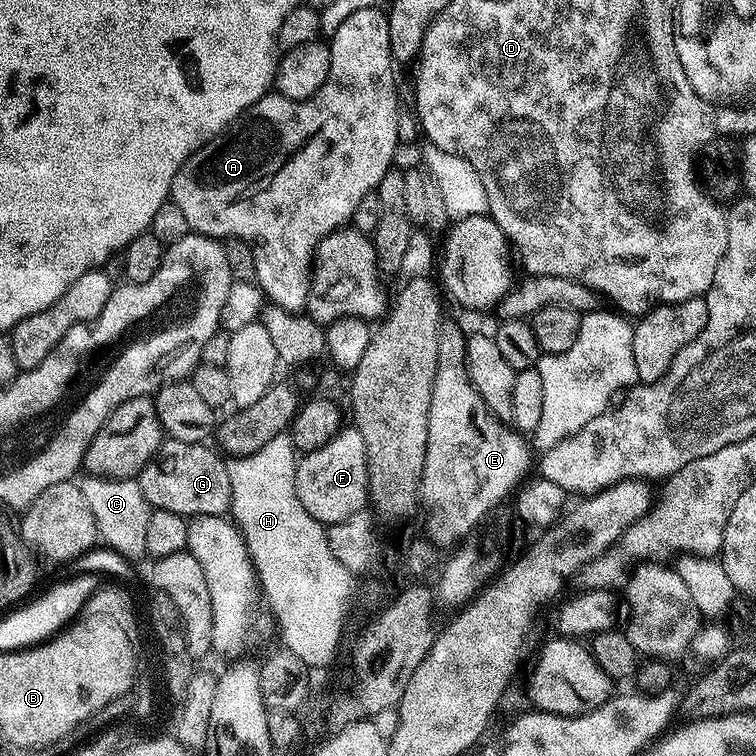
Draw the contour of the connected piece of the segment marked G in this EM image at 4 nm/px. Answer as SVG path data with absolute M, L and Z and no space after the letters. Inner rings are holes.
M168 438L147 466L140 469L139 482L146 502L153 508L170 510L174 514L193 516L223 516L231 509L232 491L225 457L207 443L187 444Z

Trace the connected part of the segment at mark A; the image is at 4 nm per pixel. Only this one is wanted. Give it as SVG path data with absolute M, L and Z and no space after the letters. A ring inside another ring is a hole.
M380 6L356 10L345 21L341 22L336 32L330 36L330 74L326 74L326 82L309 100L291 100L279 94L269 94L254 102L233 122L227 130L219 132L206 146L202 146L187 162L180 167L172 183L170 202L182 210L189 229L198 236L210 236L221 242L233 236L250 246L254 254L255 283L261 293L275 307L287 312L303 313L308 307L308 294L312 281L312 261L316 258L316 247L335 228L345 227L351 221L354 210L358 210L358 202L366 198L366 194L375 192L382 178L393 167L392 159L396 156L396 143L400 140L400 100L396 97L396 72L392 51L390 50L390 22L388 13Z

